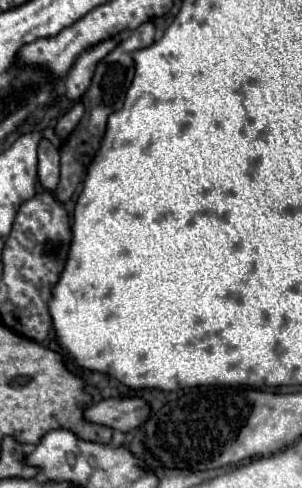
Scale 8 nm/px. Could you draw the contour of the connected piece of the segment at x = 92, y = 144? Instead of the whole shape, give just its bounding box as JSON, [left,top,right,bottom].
[55,21,155,201]

